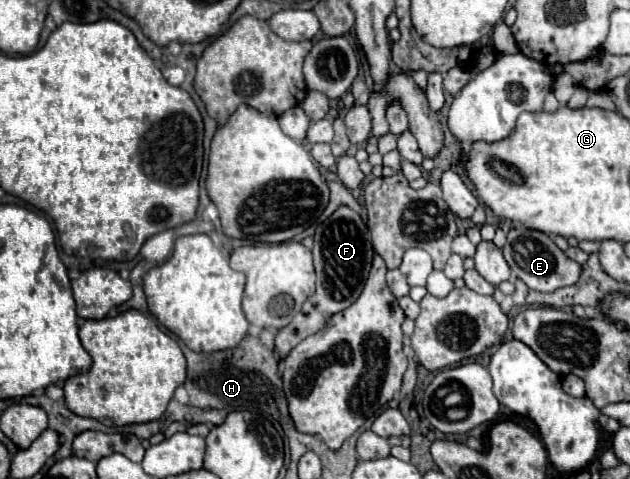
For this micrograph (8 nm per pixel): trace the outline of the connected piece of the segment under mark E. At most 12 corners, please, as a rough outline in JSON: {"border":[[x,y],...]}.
{"border":[[511,228],[503,256],[529,288],[571,286],[581,266],[537,230]]}

